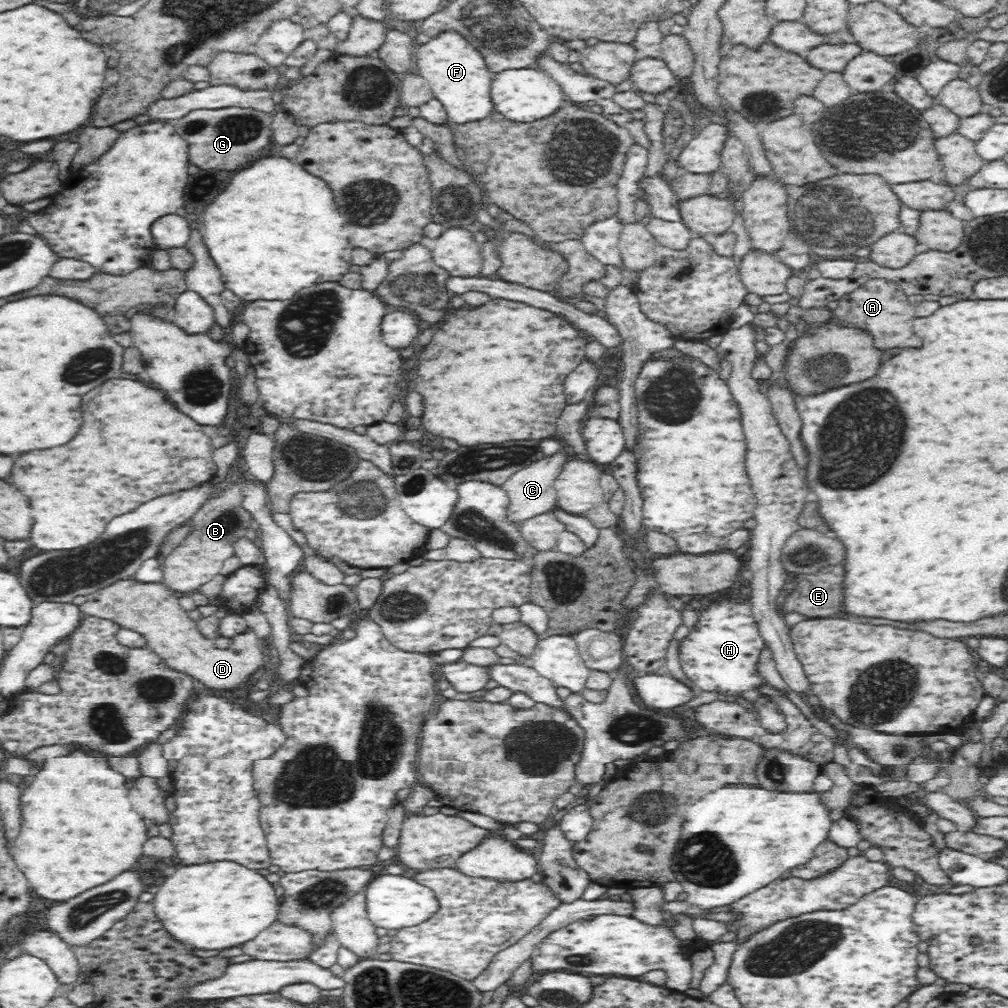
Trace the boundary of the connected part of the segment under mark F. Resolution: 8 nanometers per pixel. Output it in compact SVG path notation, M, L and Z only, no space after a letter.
M448 31L431 38L423 45L415 45L414 57L416 62L413 70L426 79L434 99L444 107L444 124L450 126L473 123L489 117L495 111L491 97L494 75L488 71L480 53L462 35L458 35L456 31Z

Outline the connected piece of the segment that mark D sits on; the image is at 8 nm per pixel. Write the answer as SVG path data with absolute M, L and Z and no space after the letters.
M126 579L89 594L78 610L82 616L111 620L124 629L141 634L147 640L148 648L164 661L168 669L198 680L208 690L218 694L244 690L250 676L264 666L267 657L254 642L246 640L246 635L234 639L233 648L216 648L215 639L203 636L196 622L188 617L187 610L178 607L177 601L177 595L162 582L140 584Z

